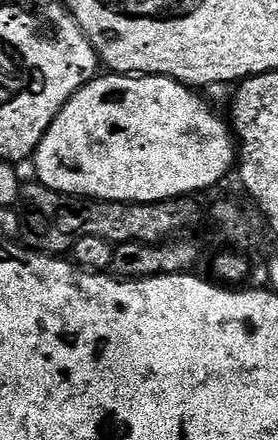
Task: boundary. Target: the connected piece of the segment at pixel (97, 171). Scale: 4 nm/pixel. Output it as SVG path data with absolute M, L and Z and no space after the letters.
M103 73L86 83L76 95L60 109L59 116L45 133L45 137L35 150L33 158L37 163L39 182L49 189L60 191L66 195L77 195L84 199L107 199L110 203L164 203L166 199L191 197L194 191L207 191L215 187L227 174L232 174L237 163L237 143L226 118L219 119L219 115L202 99L202 94L196 93L186 83L179 83L176 79L169 79L165 75L117 75Z

